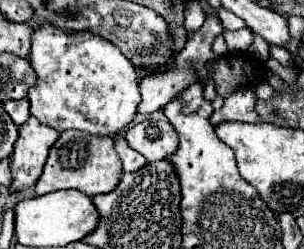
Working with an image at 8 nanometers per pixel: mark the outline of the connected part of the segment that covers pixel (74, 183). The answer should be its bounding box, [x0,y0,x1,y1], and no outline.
[34,131,122,197]

